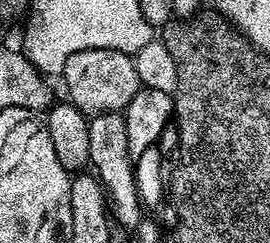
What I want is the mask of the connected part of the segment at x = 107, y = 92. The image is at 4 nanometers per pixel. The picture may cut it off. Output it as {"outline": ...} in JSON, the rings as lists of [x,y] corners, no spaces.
{"outline":[[[80,49],[80,53],[72,53],[64,65],[60,79],[61,82],[66,82],[69,102],[87,117],[109,111],[125,112],[132,97],[136,97],[140,90],[133,58],[116,49]]]}

